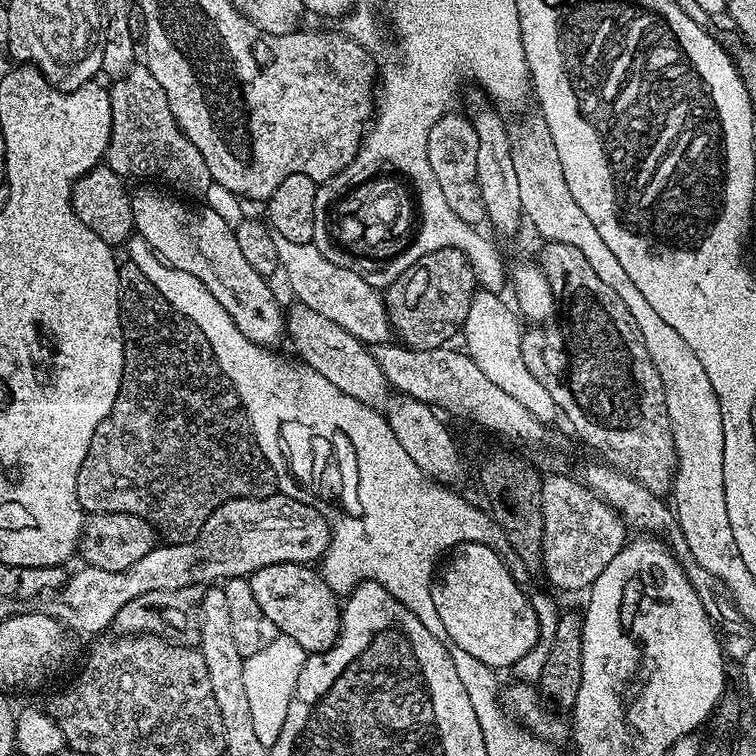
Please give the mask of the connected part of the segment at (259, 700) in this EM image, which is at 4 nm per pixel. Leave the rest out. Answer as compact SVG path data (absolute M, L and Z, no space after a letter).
M279 634L266 646L266 650L258 650L258 654L247 657L242 670L242 686L246 686L246 702L250 702L250 718L254 718L254 734L262 746L272 748L278 742L278 734L282 734L282 726L286 723L286 710L290 710L290 698L294 698L294 686L298 686L298 674L302 674L306 654L298 642L289 636Z

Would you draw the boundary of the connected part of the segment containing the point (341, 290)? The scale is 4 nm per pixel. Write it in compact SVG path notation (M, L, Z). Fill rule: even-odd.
M274 235L274 246L278 246L279 271L284 272L299 303L310 306L310 310L318 310L318 314L330 318L330 322L338 322L342 330L354 334L354 338L369 346L383 344L389 339L390 325L383 295L366 283L359 271L343 268L343 263L326 258L326 254L320 253L313 243L295 244Z

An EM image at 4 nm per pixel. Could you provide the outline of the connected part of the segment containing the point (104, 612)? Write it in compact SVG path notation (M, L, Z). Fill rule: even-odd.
M283 494L238 496L235 500L228 500L218 506L210 518L206 518L202 530L190 542L161 543L152 548L146 558L138 558L134 566L117 572L80 566L73 576L71 573L65 579L62 587L43 601L42 611L59 620L65 629L72 631L73 628L92 638L111 629L118 610L142 594L212 586L236 576L247 578L262 566L311 565L323 557L330 532L326 527L325 513L323 516L319 507L311 508L302 501Z

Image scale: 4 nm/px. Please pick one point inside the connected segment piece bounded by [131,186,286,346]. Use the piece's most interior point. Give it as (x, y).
(187, 235)

